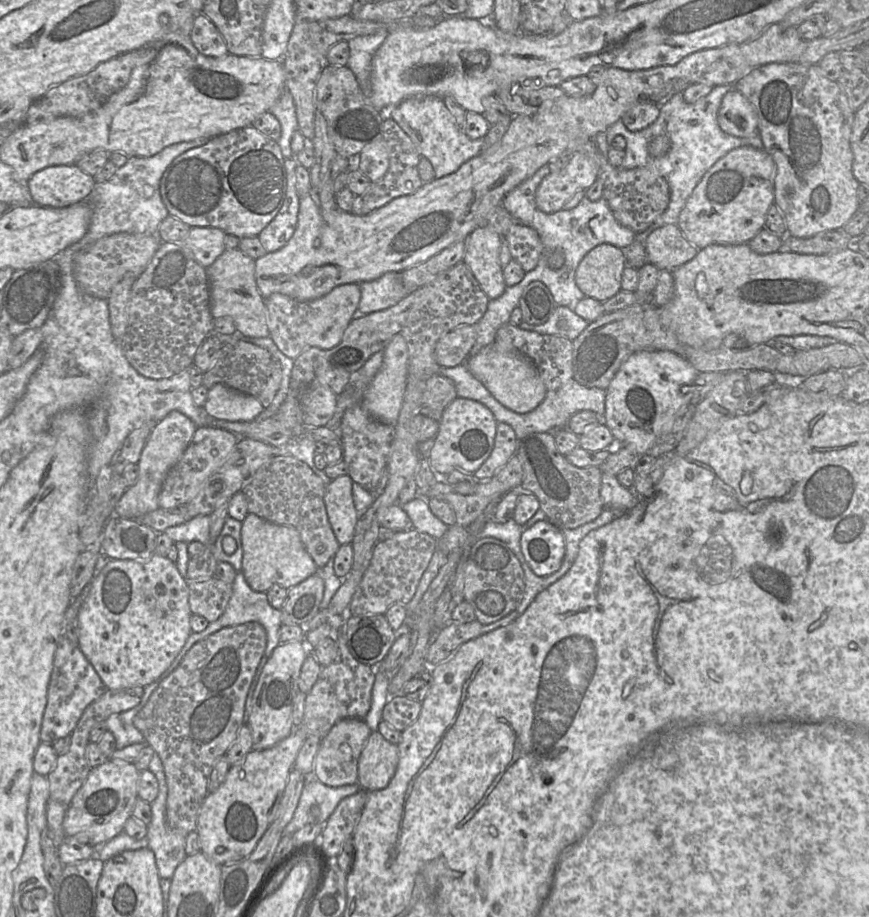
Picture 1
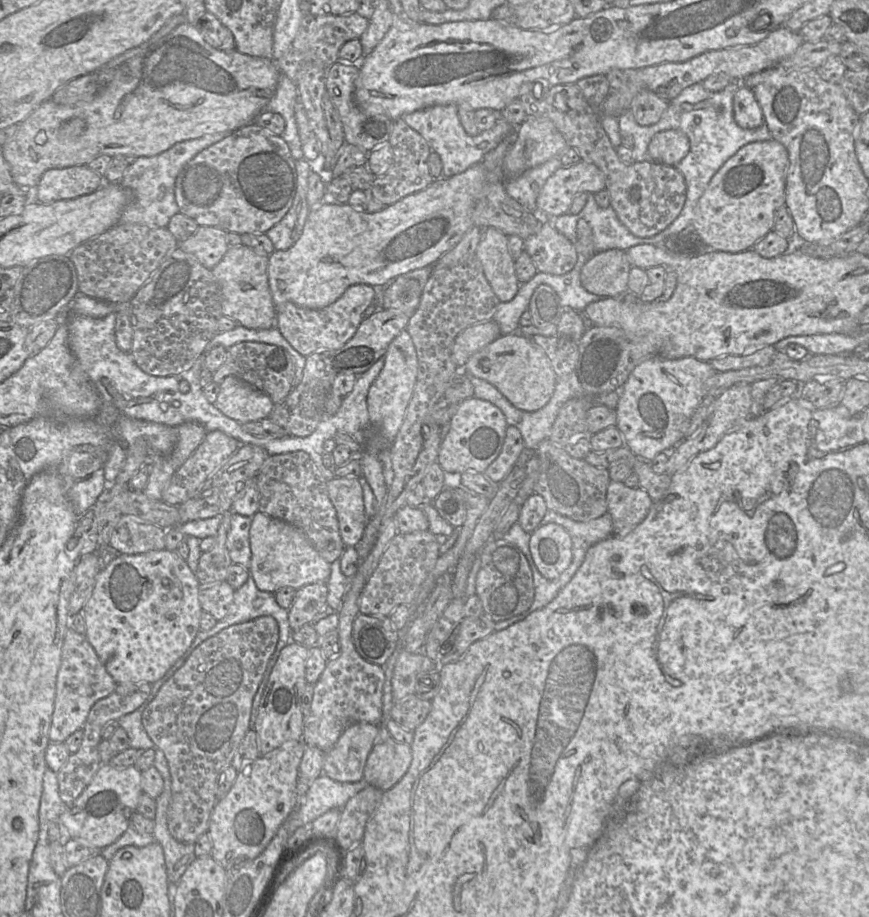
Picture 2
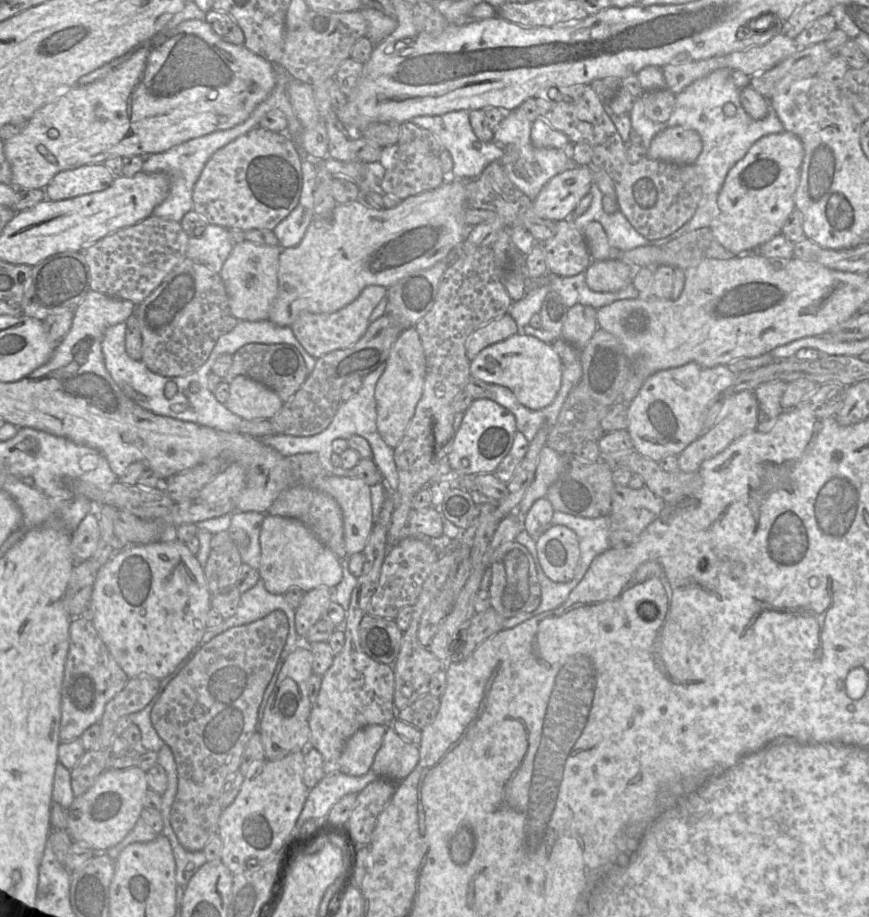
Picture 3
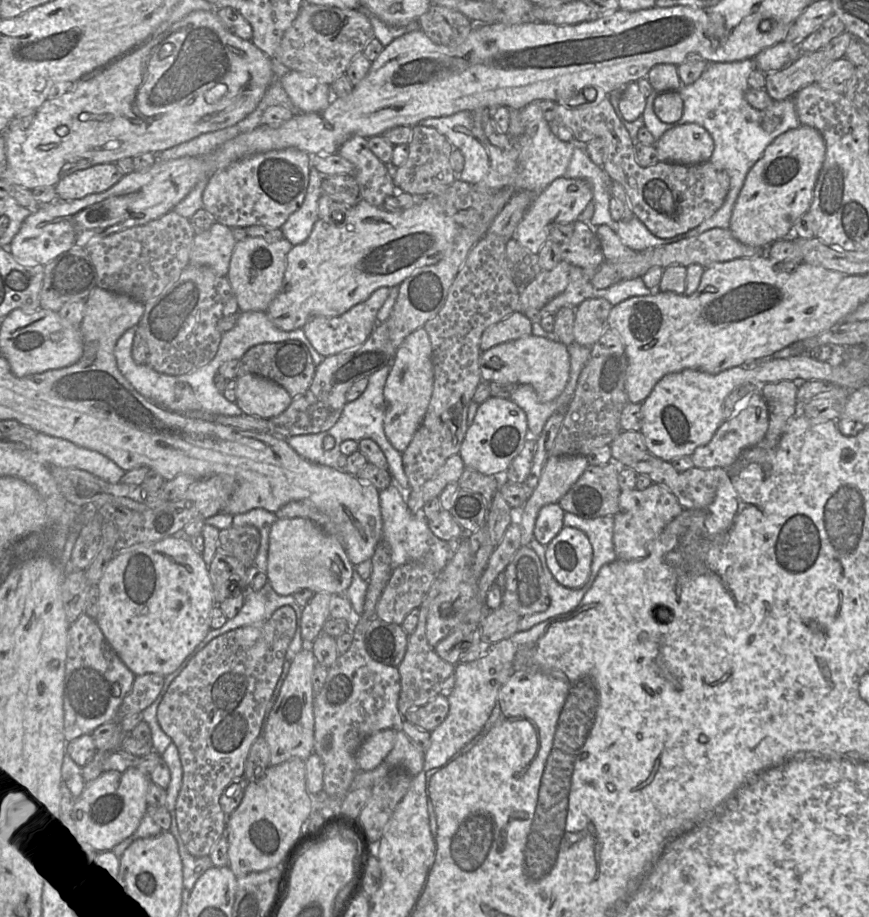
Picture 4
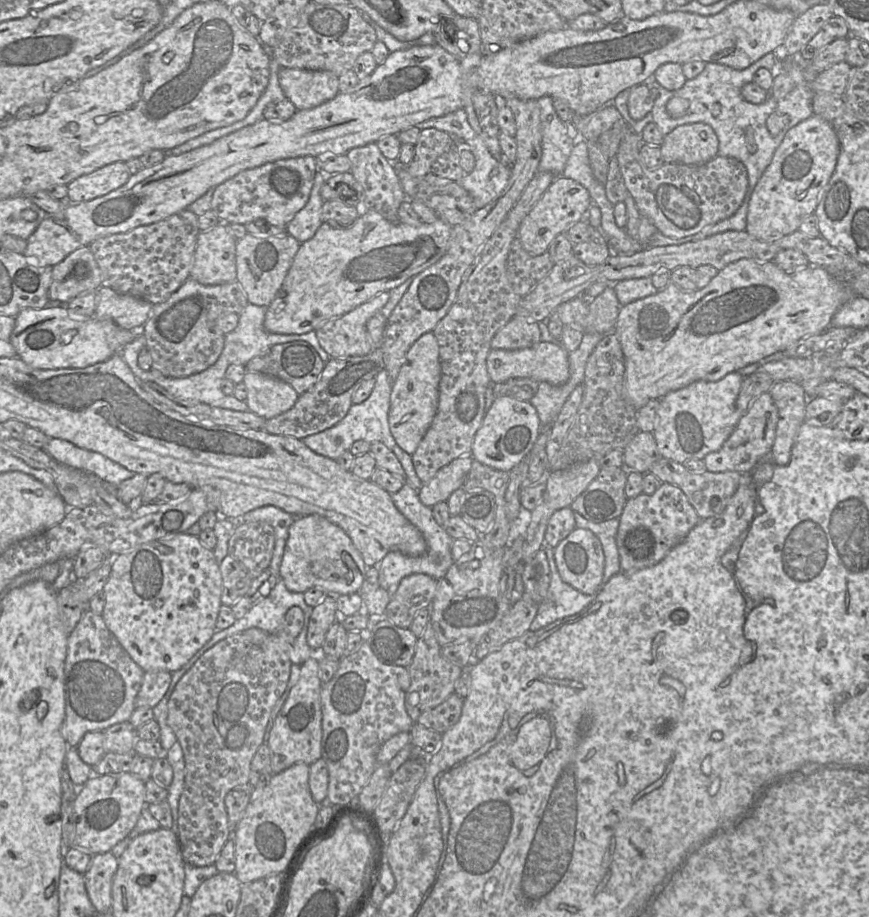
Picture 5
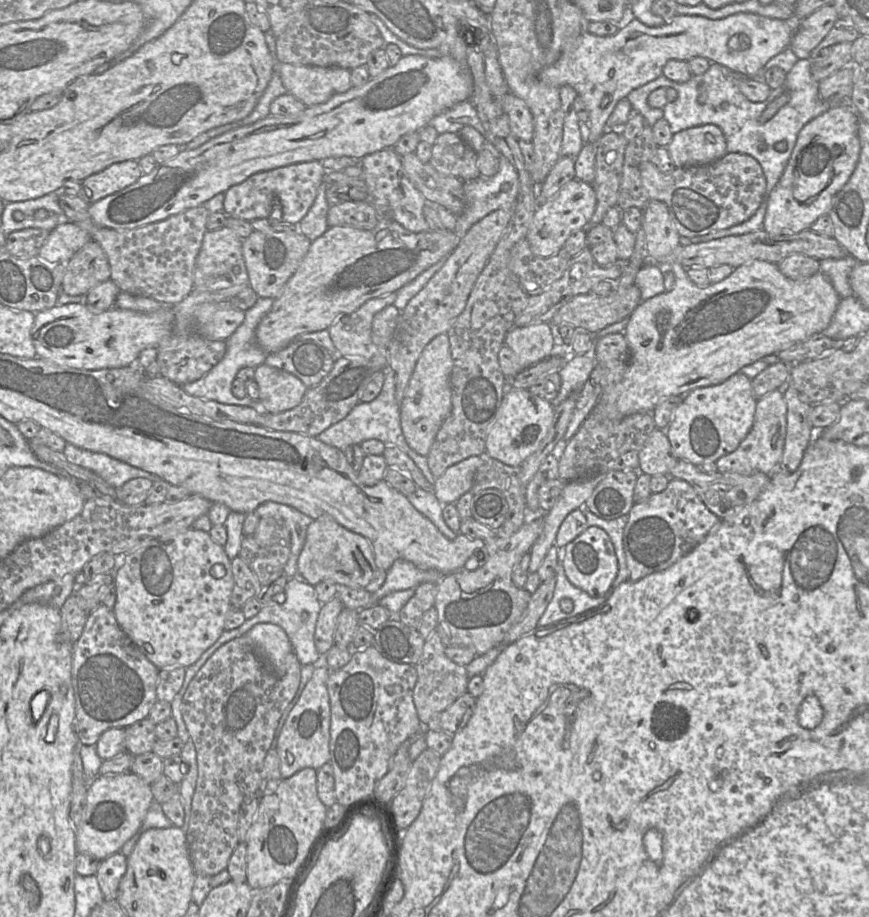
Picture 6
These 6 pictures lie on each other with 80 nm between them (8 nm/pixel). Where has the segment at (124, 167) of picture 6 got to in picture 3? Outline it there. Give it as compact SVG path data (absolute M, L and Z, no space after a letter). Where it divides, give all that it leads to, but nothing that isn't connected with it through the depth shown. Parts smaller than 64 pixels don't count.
M101 163L57 173L44 188L45 199L59 201L108 188L115 176Z

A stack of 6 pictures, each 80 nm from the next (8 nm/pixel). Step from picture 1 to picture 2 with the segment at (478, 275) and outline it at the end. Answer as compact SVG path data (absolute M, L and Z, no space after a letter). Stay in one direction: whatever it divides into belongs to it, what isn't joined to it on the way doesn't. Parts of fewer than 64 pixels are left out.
M484 228L474 255L481 262L484 275L501 302L511 301L520 283L515 274L515 259L508 250L508 236L494 228Z

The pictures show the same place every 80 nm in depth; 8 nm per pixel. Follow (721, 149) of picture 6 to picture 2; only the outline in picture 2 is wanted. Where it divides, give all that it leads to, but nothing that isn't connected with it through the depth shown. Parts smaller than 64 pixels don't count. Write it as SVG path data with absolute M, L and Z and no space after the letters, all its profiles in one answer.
M679 130L657 133L648 147L648 153L653 161L670 166L676 166L689 150L689 138Z

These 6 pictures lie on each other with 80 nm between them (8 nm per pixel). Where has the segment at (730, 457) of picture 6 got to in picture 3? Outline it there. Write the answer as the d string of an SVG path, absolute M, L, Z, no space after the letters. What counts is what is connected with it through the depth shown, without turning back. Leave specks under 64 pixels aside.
M740 391L726 399L721 408L716 423L695 441L690 443L679 455L679 471L698 471L701 465L723 452L732 442L741 436L757 430L758 402L753 391Z

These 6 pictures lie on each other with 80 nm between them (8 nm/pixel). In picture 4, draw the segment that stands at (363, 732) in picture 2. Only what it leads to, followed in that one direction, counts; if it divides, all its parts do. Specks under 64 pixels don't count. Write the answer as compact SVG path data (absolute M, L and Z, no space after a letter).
M386 729L367 737L359 746L355 758L360 772L377 768L392 750L396 731Z

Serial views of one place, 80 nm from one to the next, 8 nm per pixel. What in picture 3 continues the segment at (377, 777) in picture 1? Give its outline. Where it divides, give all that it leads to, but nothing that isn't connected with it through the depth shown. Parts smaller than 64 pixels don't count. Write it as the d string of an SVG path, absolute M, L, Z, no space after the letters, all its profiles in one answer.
M391 727L386 728L371 771L380 779L396 783L405 779L419 762L419 749L403 740Z

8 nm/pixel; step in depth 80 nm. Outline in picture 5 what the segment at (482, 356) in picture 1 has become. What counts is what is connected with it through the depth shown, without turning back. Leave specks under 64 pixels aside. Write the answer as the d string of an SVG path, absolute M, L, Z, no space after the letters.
M541 341L530 348L519 350L492 349L487 356L487 371L493 383L511 378L529 378L553 386L565 384L569 377L569 352L561 343Z

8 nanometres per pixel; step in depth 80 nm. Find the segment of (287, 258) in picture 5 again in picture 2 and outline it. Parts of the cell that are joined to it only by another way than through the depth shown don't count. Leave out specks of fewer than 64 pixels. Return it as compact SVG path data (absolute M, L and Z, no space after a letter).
M245 245L229 247L224 257L211 270L221 294L222 315L235 320L248 329L270 329L275 327L276 307L273 304L268 283L268 256L260 255Z

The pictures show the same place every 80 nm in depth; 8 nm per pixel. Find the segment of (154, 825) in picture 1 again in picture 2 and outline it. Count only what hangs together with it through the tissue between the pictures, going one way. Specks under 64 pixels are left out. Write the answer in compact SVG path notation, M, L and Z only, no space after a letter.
M155 749L153 763L161 774L164 786L160 796L156 799L156 814L153 837L163 848L167 877L169 882L177 884L187 867L196 859L194 844L177 841L170 833L167 824L167 808L171 798L171 775L164 753Z

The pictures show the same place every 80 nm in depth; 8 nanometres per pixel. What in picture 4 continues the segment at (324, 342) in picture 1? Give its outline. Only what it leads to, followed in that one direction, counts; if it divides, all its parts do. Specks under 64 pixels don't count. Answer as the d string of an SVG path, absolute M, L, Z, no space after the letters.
M381 287L375 290L368 299L356 304L337 317L314 317L302 327L313 348L323 357L362 345L375 327L376 315L390 294L390 288Z

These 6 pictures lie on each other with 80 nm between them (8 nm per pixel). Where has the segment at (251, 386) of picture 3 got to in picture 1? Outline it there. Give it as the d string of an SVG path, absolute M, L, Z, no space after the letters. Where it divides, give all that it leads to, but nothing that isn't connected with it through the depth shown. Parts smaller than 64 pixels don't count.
M216 384L208 389L203 409L214 419L237 422L254 421L264 406L254 396Z

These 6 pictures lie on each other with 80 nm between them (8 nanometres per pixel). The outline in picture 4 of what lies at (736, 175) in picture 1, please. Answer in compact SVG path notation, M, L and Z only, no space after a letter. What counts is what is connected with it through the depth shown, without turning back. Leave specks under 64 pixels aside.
M800 125L776 137L746 175L730 218L733 236L758 247L790 237L795 221L810 209L825 154L824 138L813 127Z

